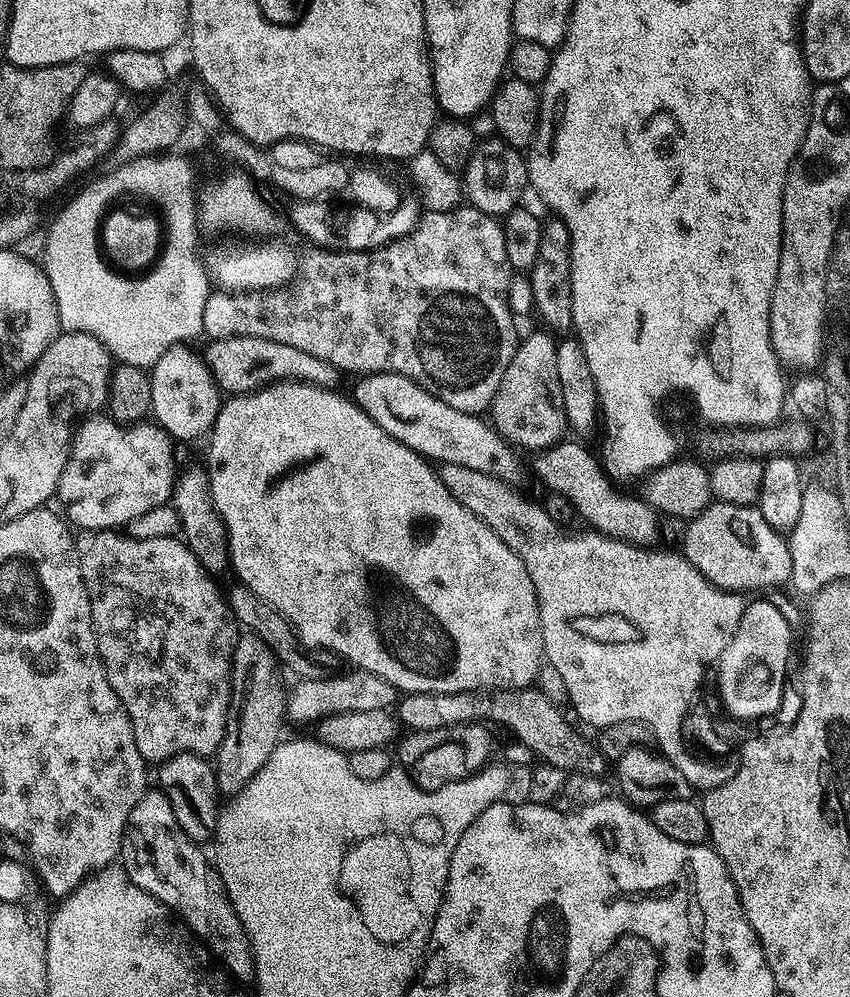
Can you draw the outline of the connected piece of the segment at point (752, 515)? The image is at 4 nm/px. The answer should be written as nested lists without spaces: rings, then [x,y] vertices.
[[[712,502],[687,521],[685,528],[682,554],[715,588],[760,594],[763,588],[787,585],[792,579],[787,539],[766,522],[756,506]]]

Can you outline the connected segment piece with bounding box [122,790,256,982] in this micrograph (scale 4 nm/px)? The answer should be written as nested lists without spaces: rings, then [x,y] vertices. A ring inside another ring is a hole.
[[[145,791],[134,806],[122,845],[122,867],[128,879],[146,894],[162,901],[187,924],[193,936],[237,981],[251,981],[256,975],[250,938],[226,894],[226,886],[213,861],[204,857],[197,841],[184,833],[174,818],[163,791]]]

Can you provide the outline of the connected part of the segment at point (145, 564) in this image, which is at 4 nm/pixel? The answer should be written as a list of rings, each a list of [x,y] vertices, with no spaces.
[[[100,530],[88,545],[83,545],[80,557],[80,573],[88,591],[88,601],[92,611],[92,629],[96,635],[96,645],[100,661],[104,664],[106,678],[118,694],[122,706],[132,723],[134,742],[138,742],[138,754],[146,762],[163,762],[178,754],[194,754],[195,756],[211,757],[220,748],[220,743],[226,730],[228,721],[228,704],[232,701],[232,659],[234,646],[238,635],[236,617],[228,606],[225,593],[220,592],[217,582],[204,569],[195,554],[187,547],[183,539],[171,536],[170,538],[136,538],[120,530]]]

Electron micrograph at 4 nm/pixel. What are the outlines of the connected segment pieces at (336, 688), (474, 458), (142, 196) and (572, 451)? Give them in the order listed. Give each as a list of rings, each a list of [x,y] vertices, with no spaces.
[[[359,670],[349,671],[349,676],[329,674],[323,680],[301,679],[300,684],[291,685],[286,696],[286,716],[296,724],[315,725],[334,714],[353,712],[354,710],[391,709],[398,700],[398,689],[386,682],[386,678],[378,678],[378,674],[370,674]]]
[[[397,372],[364,374],[357,380],[360,380],[354,393],[357,406],[371,420],[378,422],[386,434],[410,450],[425,458],[437,456],[437,461],[497,476],[513,486],[521,483],[519,480],[524,476],[524,464],[516,457],[517,449],[483,415],[454,410],[454,406],[446,406],[446,402],[437,400],[434,394],[418,386],[418,382]]]
[[[120,192],[109,197],[101,208],[93,232],[96,260],[103,264],[109,275],[116,276],[125,283],[143,283],[163,264],[170,230],[163,205],[147,193]]]
[[[561,442],[545,448],[536,460],[536,476],[548,487],[549,493],[562,494],[572,503],[575,515],[585,520],[589,529],[595,530],[602,536],[613,536],[637,548],[651,548],[656,541],[656,509],[643,500],[639,495],[623,496],[615,488],[613,481],[606,475],[603,463],[596,460],[580,444]]]

